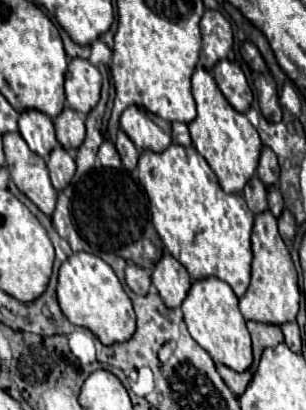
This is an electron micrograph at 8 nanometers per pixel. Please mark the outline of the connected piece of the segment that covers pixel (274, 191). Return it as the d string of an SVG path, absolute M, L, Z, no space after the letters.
M269 187L267 191L269 191L269 211L279 219L281 211L283 211L283 197L277 187Z

